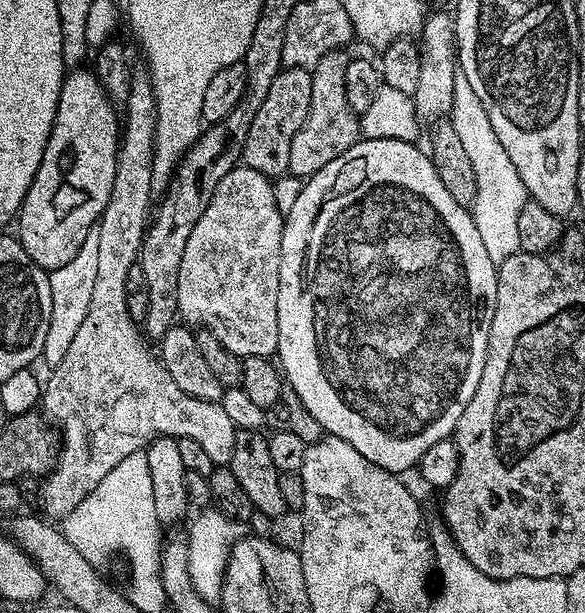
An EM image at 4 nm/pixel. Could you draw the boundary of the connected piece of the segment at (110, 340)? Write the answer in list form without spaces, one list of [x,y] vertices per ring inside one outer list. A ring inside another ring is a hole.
[[[135,68],[124,106],[124,124],[120,129],[116,179],[112,179],[112,195],[108,195],[108,203],[96,226],[100,247],[96,251],[96,283],[92,283],[88,315],[84,315],[84,323],[80,323],[80,328],[76,330],[76,336],[72,338],[64,359],[60,359],[60,363],[49,370],[50,378],[44,381],[44,388],[40,393],[41,412],[47,422],[56,426],[60,434],[58,459],[54,462],[53,469],[41,478],[42,490],[38,493],[38,501],[43,509],[41,512],[50,519],[61,519],[70,514],[76,503],[80,503],[80,499],[100,487],[104,475],[108,475],[108,471],[112,471],[116,463],[128,459],[128,455],[143,452],[157,437],[193,439],[195,443],[200,443],[200,448],[208,454],[208,459],[212,459],[216,467],[229,466],[232,459],[232,443],[238,430],[234,428],[232,419],[228,419],[224,407],[217,401],[196,399],[188,395],[188,391],[180,391],[180,387],[176,387],[176,379],[172,379],[172,375],[168,375],[163,367],[159,354],[155,350],[153,353],[146,346],[148,341],[143,330],[128,315],[128,271],[132,271],[132,267],[138,263],[138,252],[142,249],[146,227],[152,220],[150,197],[155,196],[152,183],[155,135],[156,95],[150,82],[150,74],[145,68]]]

